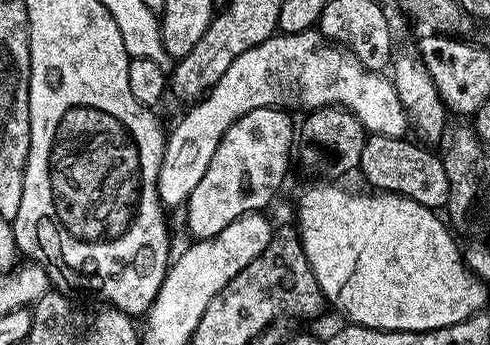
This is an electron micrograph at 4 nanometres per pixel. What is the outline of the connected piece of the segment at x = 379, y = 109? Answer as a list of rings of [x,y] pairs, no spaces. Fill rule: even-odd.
[[[316,28],[305,29],[297,33],[276,33],[245,51],[227,67],[227,72],[213,85],[204,97],[194,102],[179,123],[166,136],[163,162],[160,163],[157,190],[162,205],[166,208],[180,208],[188,201],[191,191],[203,179],[215,148],[223,135],[234,125],[237,119],[251,111],[283,107],[293,97],[305,108],[305,111],[322,109],[323,106],[339,105],[346,108],[359,119],[368,134],[387,138],[404,138],[409,129],[408,112],[403,109],[392,80],[382,72],[370,71],[354,53],[324,38]]]

